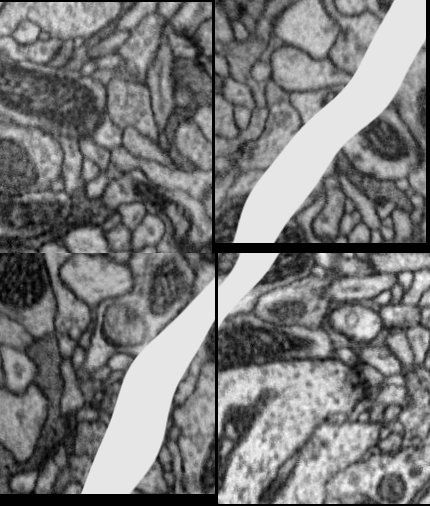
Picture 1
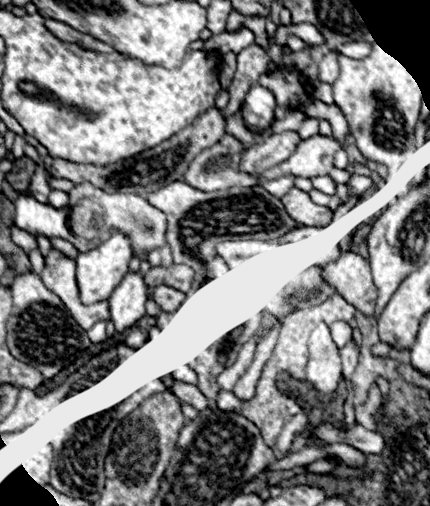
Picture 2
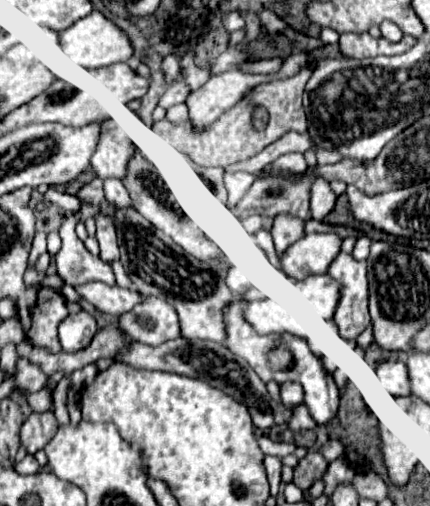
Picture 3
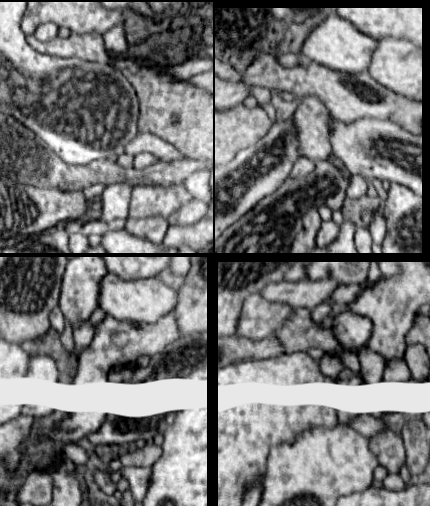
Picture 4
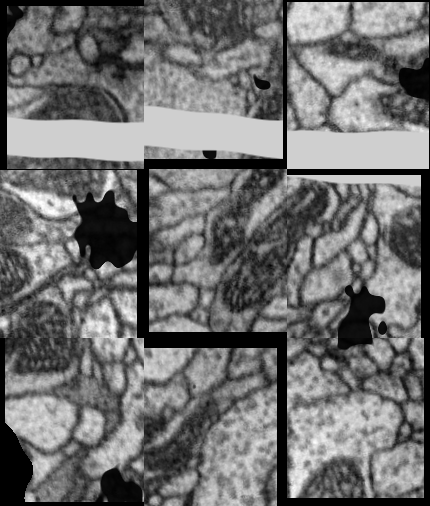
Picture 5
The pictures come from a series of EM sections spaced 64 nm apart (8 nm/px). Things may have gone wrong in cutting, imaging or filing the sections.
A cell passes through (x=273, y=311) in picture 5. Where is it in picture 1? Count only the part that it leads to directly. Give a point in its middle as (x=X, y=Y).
(x=351, y=290)

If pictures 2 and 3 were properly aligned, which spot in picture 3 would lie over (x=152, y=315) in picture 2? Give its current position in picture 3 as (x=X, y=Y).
(x=311, y=221)

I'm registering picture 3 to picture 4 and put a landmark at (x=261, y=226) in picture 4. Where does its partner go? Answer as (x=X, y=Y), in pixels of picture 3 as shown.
(x=149, y=245)

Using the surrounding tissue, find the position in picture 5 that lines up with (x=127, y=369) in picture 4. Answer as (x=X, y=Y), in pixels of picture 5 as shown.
(x=150, y=430)

